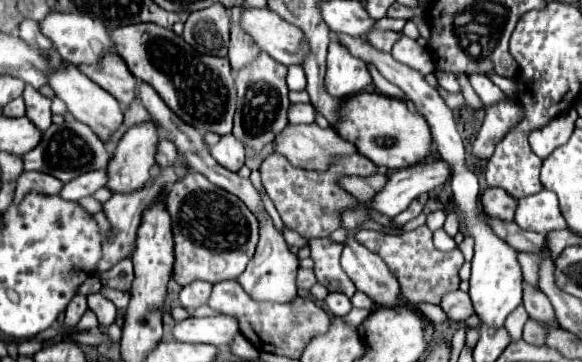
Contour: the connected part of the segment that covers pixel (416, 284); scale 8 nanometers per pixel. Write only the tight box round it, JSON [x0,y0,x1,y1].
[357,225,463,305]

